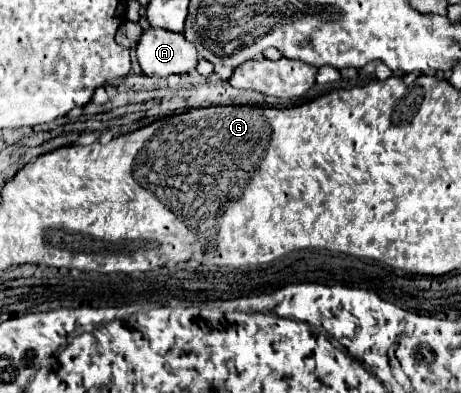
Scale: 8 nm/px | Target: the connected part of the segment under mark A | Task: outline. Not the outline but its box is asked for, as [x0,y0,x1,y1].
[136,28,198,78]

